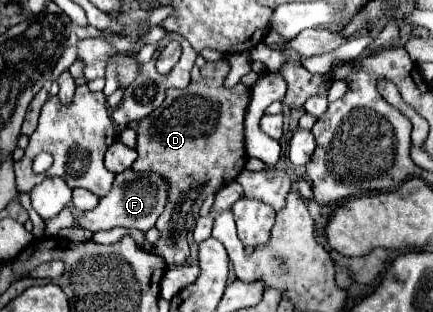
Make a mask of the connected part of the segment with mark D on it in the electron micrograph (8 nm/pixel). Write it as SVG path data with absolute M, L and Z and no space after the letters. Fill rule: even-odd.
M227 60L219 62L207 62L201 68L201 80L191 82L187 88L171 88L167 92L165 102L153 110L149 116L139 120L137 124L137 162L133 162L135 172L157 172L163 176L165 182L169 182L167 194L169 202L163 210L163 214L157 220L157 228L161 230L161 242L155 244L155 252L165 258L169 266L183 264L189 258L189 244L187 244L187 232L193 230L195 220L199 218L199 208L205 202L209 194L215 194L219 188L233 182L241 170L245 168L247 156L245 156L245 144L243 144L243 118L249 104L251 90L243 84L237 84L233 88L225 88L225 76L231 70Z

